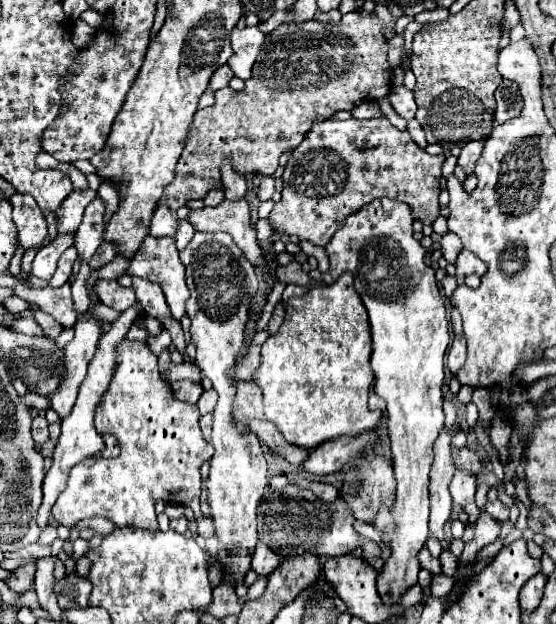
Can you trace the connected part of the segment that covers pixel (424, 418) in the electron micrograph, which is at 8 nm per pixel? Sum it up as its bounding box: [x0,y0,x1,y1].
[322,199,450,603]

